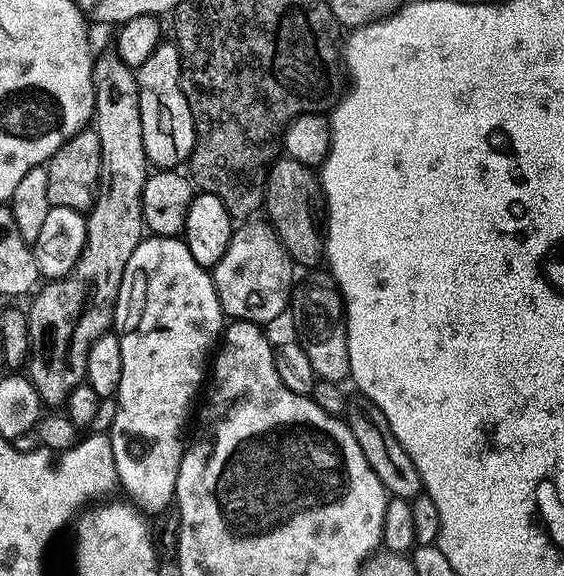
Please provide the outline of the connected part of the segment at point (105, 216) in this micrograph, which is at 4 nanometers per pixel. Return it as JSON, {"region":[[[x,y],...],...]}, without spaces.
{"region":[[[109,50],[96,57],[93,61],[93,93],[95,94],[95,106],[93,107],[92,127],[96,128],[99,134],[99,150],[101,151],[101,169],[99,170],[99,182],[97,183],[97,191],[93,197],[93,206],[88,209],[87,219],[85,222],[85,245],[81,250],[81,256],[67,275],[58,277],[57,280],[50,280],[42,283],[36,289],[35,295],[28,301],[27,315],[29,318],[29,349],[27,355],[27,375],[29,380],[37,387],[37,393],[41,396],[42,401],[46,405],[57,404],[64,405],[69,398],[69,391],[76,388],[78,384],[85,379],[85,371],[87,370],[87,354],[91,350],[91,346],[97,339],[106,335],[110,331],[111,325],[115,320],[117,311],[117,295],[119,294],[119,286],[123,282],[123,274],[127,270],[127,262],[131,262],[131,254],[135,254],[135,250],[140,246],[143,239],[143,221],[141,218],[141,194],[145,179],[148,178],[151,165],[149,159],[145,157],[145,147],[143,146],[143,122],[139,114],[139,89],[137,89],[137,77],[134,69],[128,68],[123,62],[123,58],[119,58],[116,51]]]}

